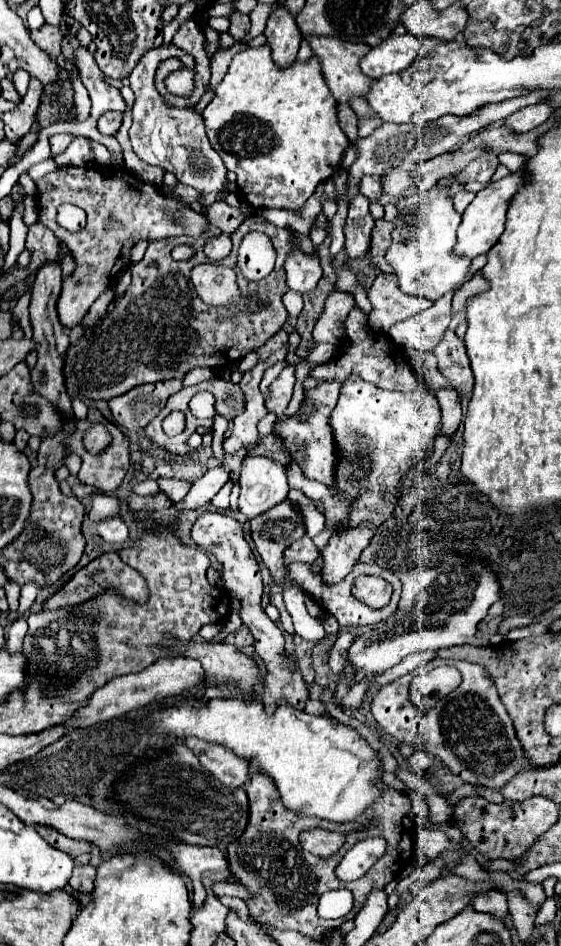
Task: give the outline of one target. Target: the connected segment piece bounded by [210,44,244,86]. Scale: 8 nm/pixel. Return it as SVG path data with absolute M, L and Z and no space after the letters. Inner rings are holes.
M236 44L234 48L230 48L230 50L218 50L216 52L216 56L214 56L214 60L212 60L212 80L210 80L210 84L212 86L216 86L220 80L222 80L222 76L224 76L224 72L222 72L222 68L226 68L228 64L230 64L230 60L232 60L232 56L238 52L238 50L242 50L244 48L244 44Z

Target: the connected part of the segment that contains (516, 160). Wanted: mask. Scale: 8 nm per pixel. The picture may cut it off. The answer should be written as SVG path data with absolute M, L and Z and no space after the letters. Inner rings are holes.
M502 152L502 156L500 156L500 164L508 166L508 168L510 168L510 172L516 172L516 170L520 170L520 162L526 162L526 158L522 158L520 154Z

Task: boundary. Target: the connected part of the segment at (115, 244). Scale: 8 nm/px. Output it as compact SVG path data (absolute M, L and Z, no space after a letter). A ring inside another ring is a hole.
M92 166L56 168L34 184L38 188L38 222L50 228L54 236L68 246L76 262L76 270L64 278L58 298L58 316L68 328L74 328L88 314L92 302L110 286L112 278L130 264L130 250L136 242L166 236L201 236L208 231L206 220L202 220L198 212L162 196L156 188L140 188L138 180L122 170L98 170ZM64 202L76 204L86 212L86 226L80 232L68 232L56 224L56 208Z

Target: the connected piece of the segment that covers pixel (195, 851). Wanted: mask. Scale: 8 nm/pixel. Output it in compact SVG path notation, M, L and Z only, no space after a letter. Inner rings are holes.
M178 844L178 846L170 846L172 854L178 860L178 866L182 868L182 872L186 876L190 876L193 883L193 902L195 911L203 904L207 893L201 882L202 872L212 870L212 872L222 872L226 876L228 882L232 882L232 874L228 870L228 860L226 854L220 852L218 848L206 848L206 846L186 846L186 844Z

